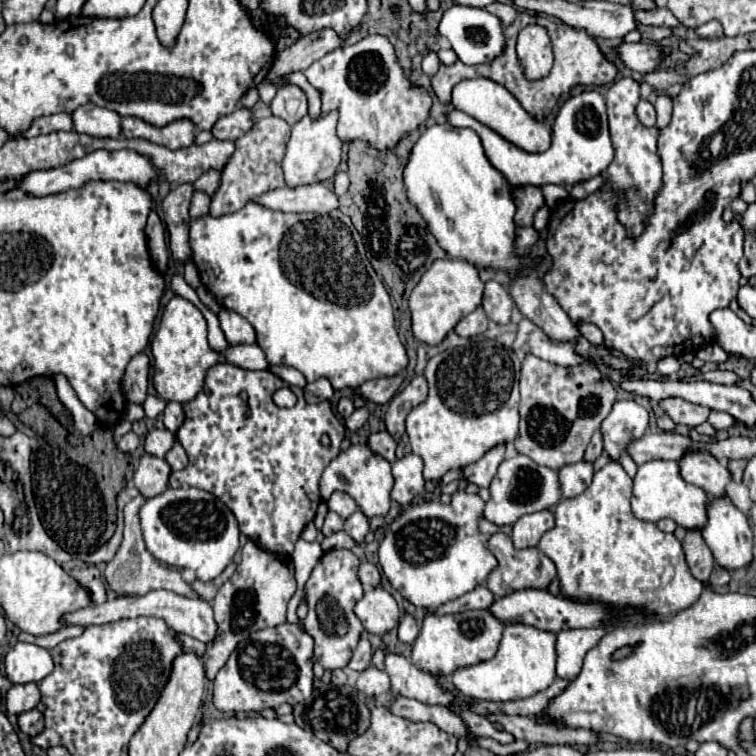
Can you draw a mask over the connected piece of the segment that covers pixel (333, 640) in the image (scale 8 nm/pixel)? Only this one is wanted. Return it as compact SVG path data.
M330 550L320 558L304 586L304 598L308 600L308 616L304 620L304 628L314 638L314 658L326 670L344 668L348 664L348 658L358 644L360 632L364 630L354 614L354 604L364 596L362 584L358 580L358 566L360 560L354 556L354 552Z

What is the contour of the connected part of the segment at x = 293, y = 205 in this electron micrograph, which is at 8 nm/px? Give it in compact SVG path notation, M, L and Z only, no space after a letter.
M312 184L312 186L298 186L296 190L276 188L260 198L256 198L262 206L268 206L272 210L280 212L312 212L312 214L326 214L334 208L338 208L336 194L326 188L324 184Z

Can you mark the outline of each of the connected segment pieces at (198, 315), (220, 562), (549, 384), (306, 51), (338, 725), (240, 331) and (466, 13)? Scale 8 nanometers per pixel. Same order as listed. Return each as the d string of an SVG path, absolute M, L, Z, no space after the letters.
M174 296L160 318L160 332L152 338L152 354L154 354L154 388L160 398L174 402L190 402L204 388L204 378L208 368L214 364L226 362L220 352L214 352L206 340L206 320L202 312L186 298Z
M168 488L148 498L140 508L140 520L146 548L156 560L174 568L190 568L204 582L220 576L240 548L234 514L214 494L200 488Z
M528 354L522 364L520 396L520 438L514 448L540 466L560 470L582 460L592 434L616 402L616 388L610 378L590 364L566 368Z
M322 28L322 30L310 32L310 34L302 36L300 42L292 44L288 50L280 50L274 56L276 64L272 66L268 78L286 76L296 70L306 70L314 60L340 48L342 44L344 44L344 40L332 28Z
M324 684L314 690L314 696L310 702L302 702L294 706L294 720L300 728L312 730L312 734L316 734L320 740L332 744L340 752L346 752L348 742L354 740L356 736L362 736L368 730L370 710L360 698L360 694L356 694L354 686Z
M220 310L218 314L222 330L226 334L226 340L234 346L234 344L256 344L256 332L254 326L242 318L240 314L232 312L232 310Z
M470 6L448 8L440 20L438 32L450 40L450 46L464 64L492 62L492 58L500 56L504 50L504 28L500 26L500 20L484 8L470 8Z

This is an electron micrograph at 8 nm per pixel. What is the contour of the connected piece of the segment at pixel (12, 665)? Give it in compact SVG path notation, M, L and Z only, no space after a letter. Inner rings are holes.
M16 642L6 652L4 666L6 666L6 678L12 684L40 682L54 670L52 656L48 654L48 650L26 642Z

